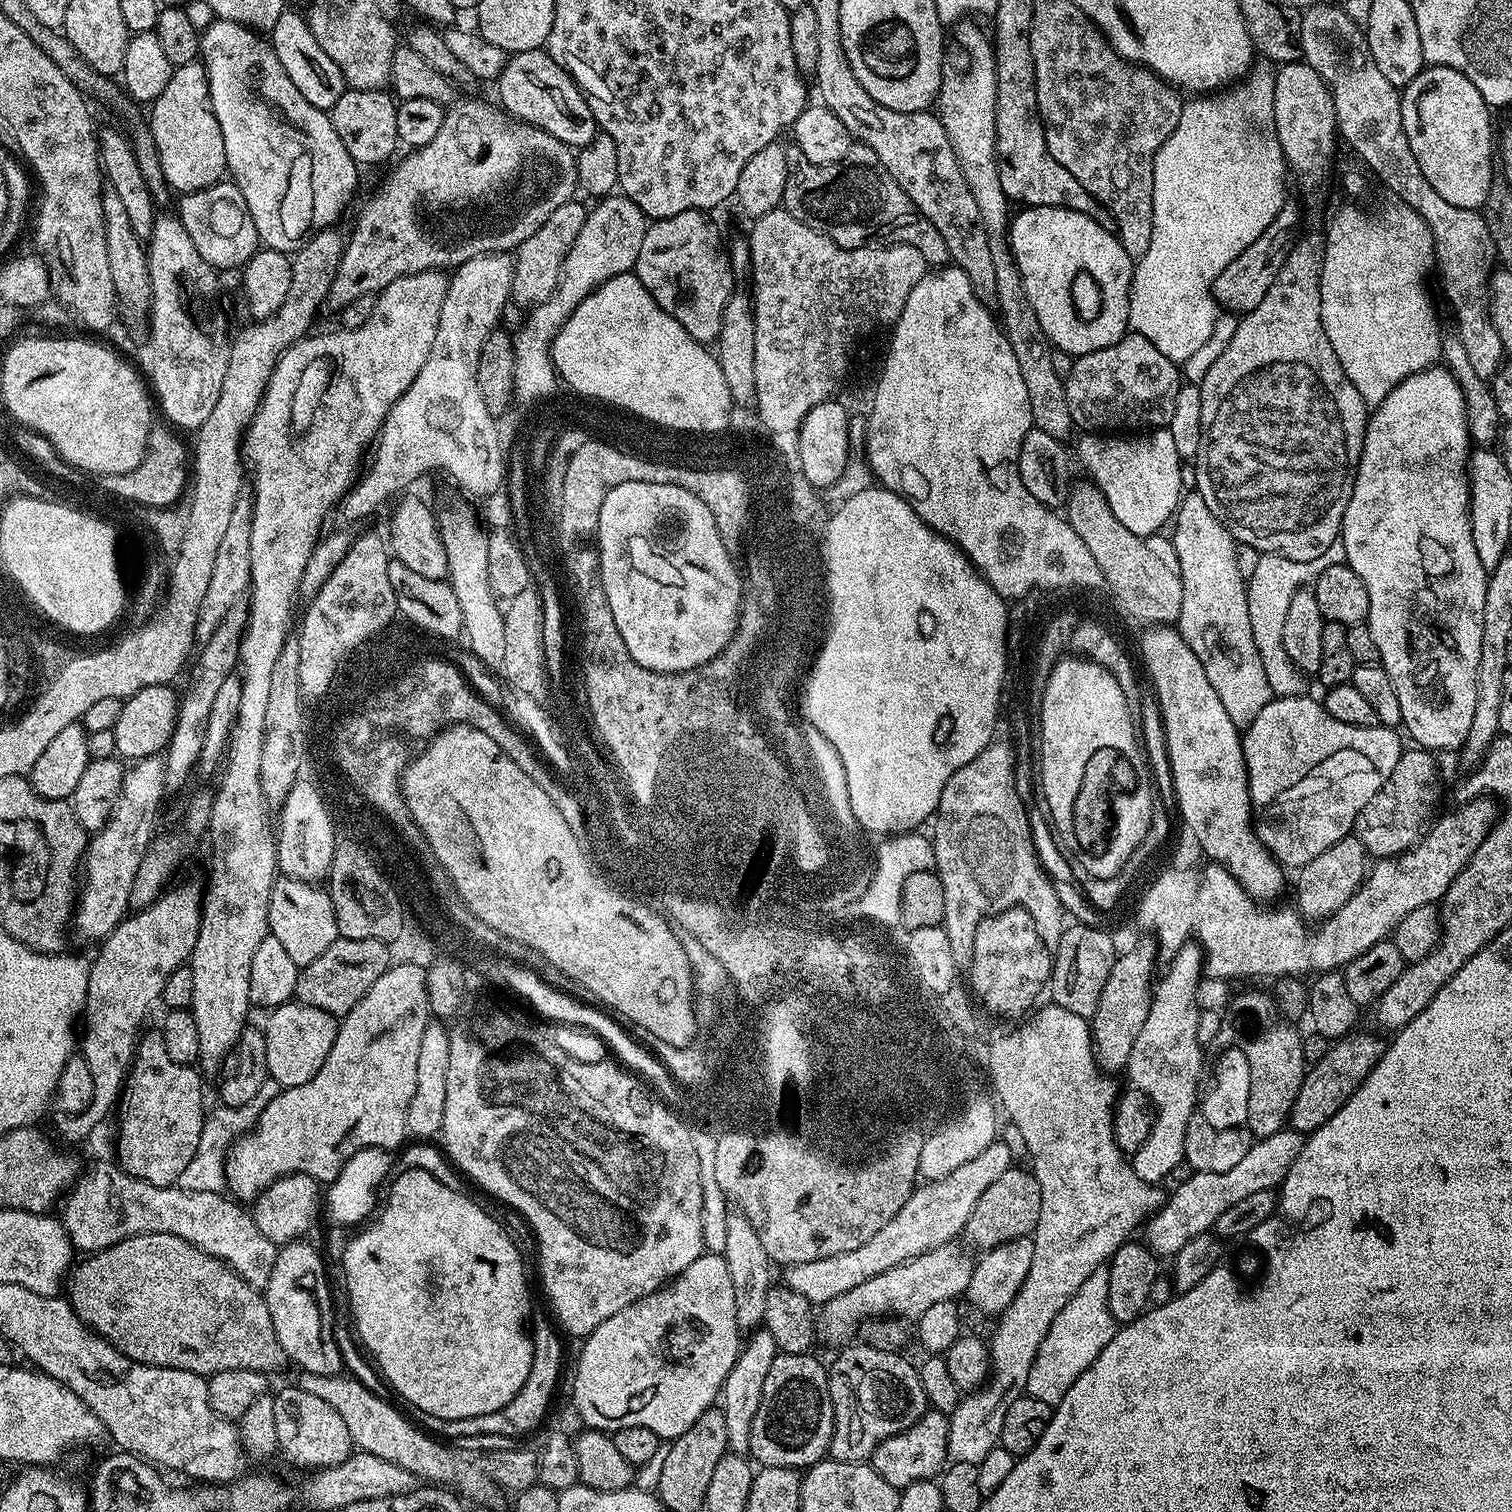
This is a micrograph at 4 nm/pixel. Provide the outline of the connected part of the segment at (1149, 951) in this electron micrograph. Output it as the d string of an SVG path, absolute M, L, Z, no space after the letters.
M1151 939L1148 940L1140 940L1129 952L1121 951L1117 955L1114 966L1110 970L1110 978L1106 978L1106 986L1102 986L1102 998L1098 998L1098 1010L1090 1018L1092 1047L1096 1053L1096 1063L1108 1074L1116 1074L1116 1071L1120 1072L1126 1068L1131 1047L1134 1046L1139 1031L1142 1030L1142 1024L1146 1020L1147 1012L1150 1010L1154 989L1152 971L1156 968L1158 948Z

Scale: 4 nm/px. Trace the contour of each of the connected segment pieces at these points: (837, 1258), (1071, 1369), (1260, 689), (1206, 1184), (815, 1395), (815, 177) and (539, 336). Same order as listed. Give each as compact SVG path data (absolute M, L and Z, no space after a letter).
M993 1142L982 1150L970 1162L958 1166L941 1180L924 1182L910 1194L906 1206L898 1210L894 1218L890 1218L870 1238L870 1242L862 1242L858 1250L850 1250L846 1254L834 1254L830 1258L822 1258L814 1262L789 1264L783 1269L783 1283L789 1290L809 1300L813 1306L823 1306L838 1294L846 1294L854 1290L854 1286L862 1286L875 1276L881 1276L899 1264L905 1264L918 1254L926 1254L943 1244L953 1243L963 1233L964 1226L974 1206L978 1206L978 1198L1007 1168L1013 1167L1014 1157L1007 1146L1001 1142Z
M1102 1266L1082 1282L1082 1286L1058 1310L1054 1322L1050 1322L1050 1330L1038 1346L1038 1354L1030 1366L1030 1374L1026 1378L1027 1395L1038 1398L1038 1402L1057 1405L1062 1402L1066 1390L1078 1382L1078 1378L1102 1354L1102 1350L1114 1338L1117 1330L1116 1319L1108 1309L1108 1270Z
M1195 490L1181 499L1175 524L1172 548L1176 551L1175 563L1182 582L1178 630L1190 650L1198 654L1198 662L1202 662L1202 670L1206 670L1214 694L1218 694L1226 714L1230 714L1230 722L1243 730L1274 697L1270 682L1266 682L1266 669L1262 666L1258 646L1254 646L1254 634L1250 634L1248 585L1245 569L1240 569L1240 560L1236 557L1238 545L1232 532L1210 514L1206 498Z
M1281 1130L1270 1134L1269 1136L1257 1139L1256 1148L1248 1152L1248 1156L1239 1157L1238 1162L1231 1170L1226 1170L1222 1174L1206 1174L1205 1172L1192 1172L1190 1178L1176 1192L1176 1196L1169 1195L1166 1202L1160 1207L1159 1212L1151 1213L1150 1225L1152 1228L1143 1229L1143 1239L1150 1245L1153 1253L1168 1252L1174 1254L1186 1242L1190 1242L1192 1236L1200 1236L1203 1232L1215 1229L1216 1220L1222 1215L1222 1210L1230 1210L1234 1202L1242 1202L1246 1194L1255 1194L1257 1190L1263 1188L1275 1189L1280 1181L1284 1179L1285 1174L1290 1170L1294 1158L1304 1149L1305 1137L1299 1132L1291 1130Z
M780 1352L770 1366L770 1374L766 1374L766 1383L762 1385L762 1402L758 1402L758 1414L754 1414L754 1426L750 1430L750 1456L757 1465L765 1468L794 1468L807 1470L819 1460L829 1455L832 1446L832 1399L828 1389L828 1369L812 1357L812 1354L800 1355L798 1353Z
M853 143L846 158L838 162L815 164L795 146L788 148L788 177L784 191L784 211L798 222L829 236L843 248L863 248L869 242L881 245L909 244L924 255L929 266L944 266L950 257L942 234L934 230L932 223L910 202L910 198L894 182L894 178L878 162L878 154L864 144Z
M609 194L599 201L596 209L589 211L584 218L584 225L578 230L578 238L570 246L566 254L564 264L560 268L560 282L557 284L554 294L546 302L535 305L528 316L528 321L520 328L520 333L515 333L512 341L514 358L512 359L512 386L511 389L519 389L521 396L539 396L541 393L554 389L558 383L558 373L552 361L552 339L560 332L560 327L570 318L570 314L578 305L596 291L596 287L605 284L610 278L614 278L623 272L631 272L635 269L638 250L642 250L642 238L646 234L650 223L647 216L629 196L623 194Z

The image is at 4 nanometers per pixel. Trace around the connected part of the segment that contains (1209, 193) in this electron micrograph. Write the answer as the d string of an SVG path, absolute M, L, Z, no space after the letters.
M1268 62L1253 63L1247 76L1243 77L1242 83L1239 86L1229 87L1227 90L1219 93L1220 100L1212 100L1216 98L1192 98L1187 101L1182 110L1182 118L1178 118L1178 126L1174 126L1174 134L1170 134L1170 138L1166 138L1163 146L1156 151L1156 157L1152 165L1154 166L1154 234L1150 234L1150 250L1146 250L1146 254L1142 254L1134 264L1132 269L1132 293L1128 296L1128 326L1135 335L1146 338L1150 342L1154 342L1154 346L1158 346L1161 354L1166 354L1166 358L1170 358L1177 364L1183 365L1186 358L1190 358L1190 354L1194 354L1206 342L1206 338L1210 338L1210 330L1214 330L1214 319L1206 318L1200 320L1200 300L1213 299L1212 284L1218 278L1218 274L1222 274L1222 270L1226 270L1226 266L1230 266L1230 262L1234 262L1234 258L1238 258L1238 254L1242 254L1242 250L1246 250L1246 246L1250 246L1250 242L1254 242L1254 238L1258 238L1266 230L1266 226L1270 226L1270 222L1274 222L1274 218L1278 218L1278 210L1282 210L1282 206L1286 203L1284 196L1284 172L1286 173L1286 161L1284 159L1284 151L1278 142L1274 131L1272 119L1274 118L1274 82L1276 81L1276 73L1273 65Z

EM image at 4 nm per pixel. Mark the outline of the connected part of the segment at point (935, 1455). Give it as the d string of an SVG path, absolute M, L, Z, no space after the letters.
M935 1410L925 1412L910 1430L886 1438L874 1450L870 1461L872 1468L890 1482L890 1486L901 1490L919 1480L932 1480L939 1477L949 1463L948 1454L948 1416Z

